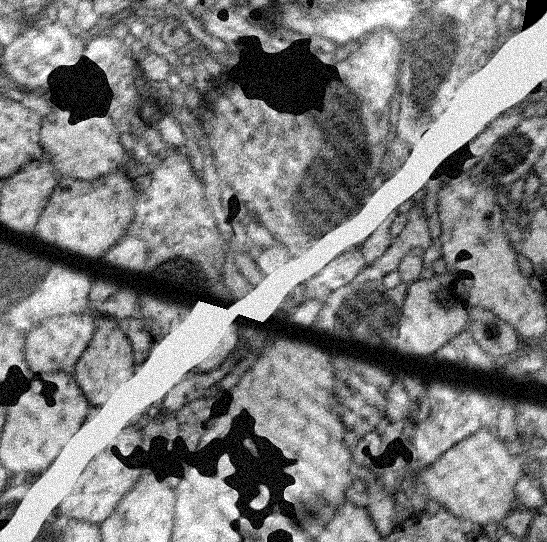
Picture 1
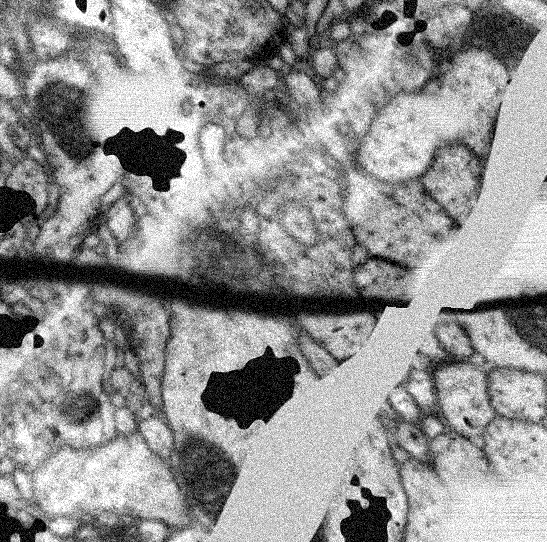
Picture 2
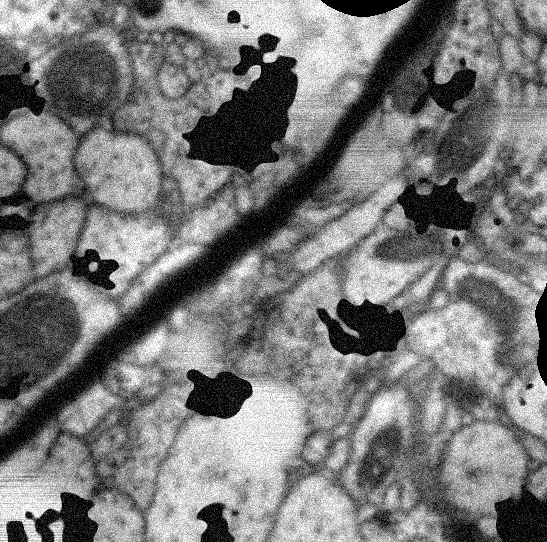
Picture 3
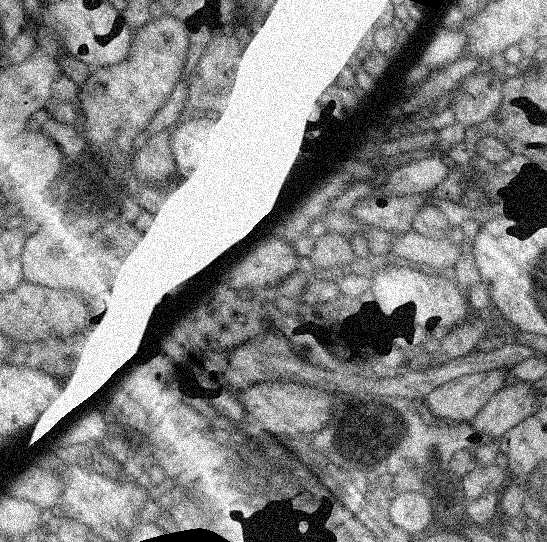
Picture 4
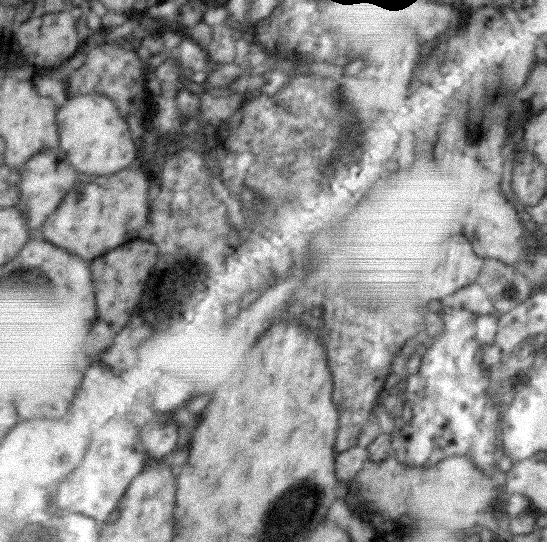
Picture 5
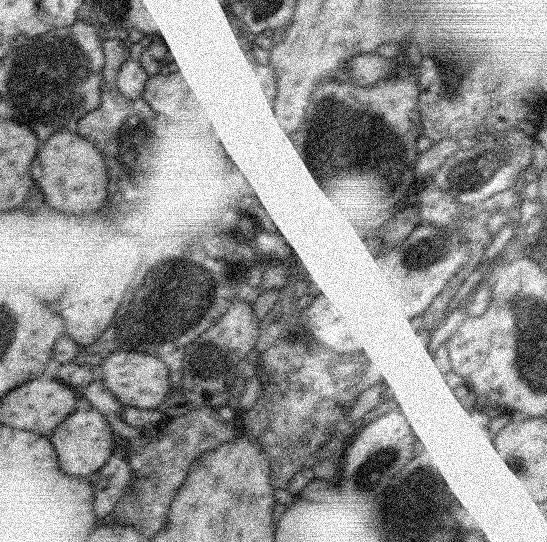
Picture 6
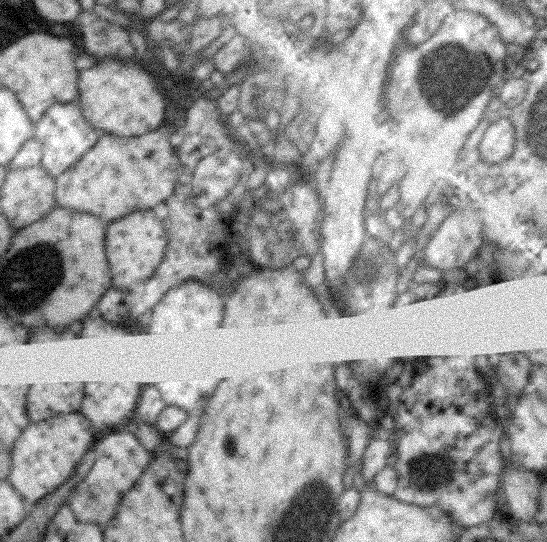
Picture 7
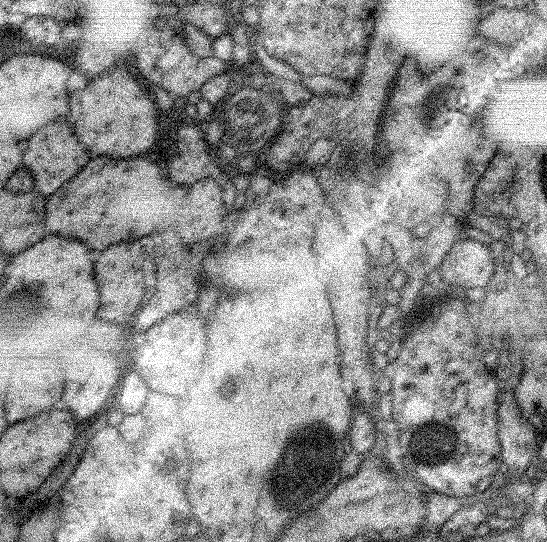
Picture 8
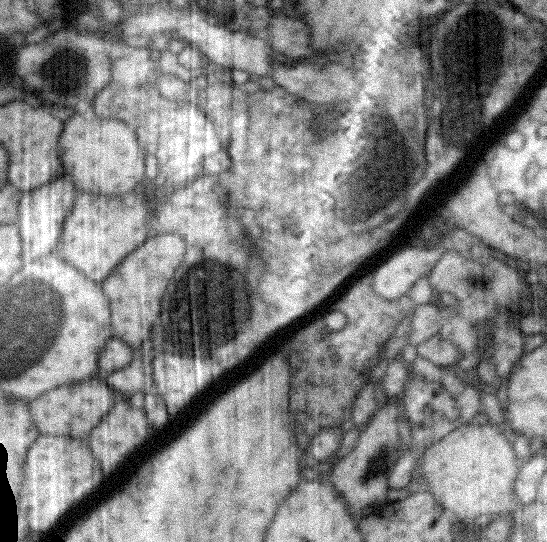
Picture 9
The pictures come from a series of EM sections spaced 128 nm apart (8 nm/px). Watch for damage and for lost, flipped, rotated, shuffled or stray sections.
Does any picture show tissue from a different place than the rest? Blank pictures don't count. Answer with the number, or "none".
4

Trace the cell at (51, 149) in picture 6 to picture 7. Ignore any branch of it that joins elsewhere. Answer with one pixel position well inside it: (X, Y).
(119, 98)

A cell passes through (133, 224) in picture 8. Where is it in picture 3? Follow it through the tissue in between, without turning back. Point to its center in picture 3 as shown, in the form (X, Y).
(117, 245)

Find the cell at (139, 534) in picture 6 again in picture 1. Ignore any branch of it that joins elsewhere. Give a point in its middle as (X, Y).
(133, 541)

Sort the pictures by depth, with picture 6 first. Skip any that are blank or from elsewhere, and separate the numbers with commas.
6, 3, 9, 1, 5, 2, 7, 8

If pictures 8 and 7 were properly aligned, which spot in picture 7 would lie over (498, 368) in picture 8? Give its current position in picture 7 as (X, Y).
(498, 407)

